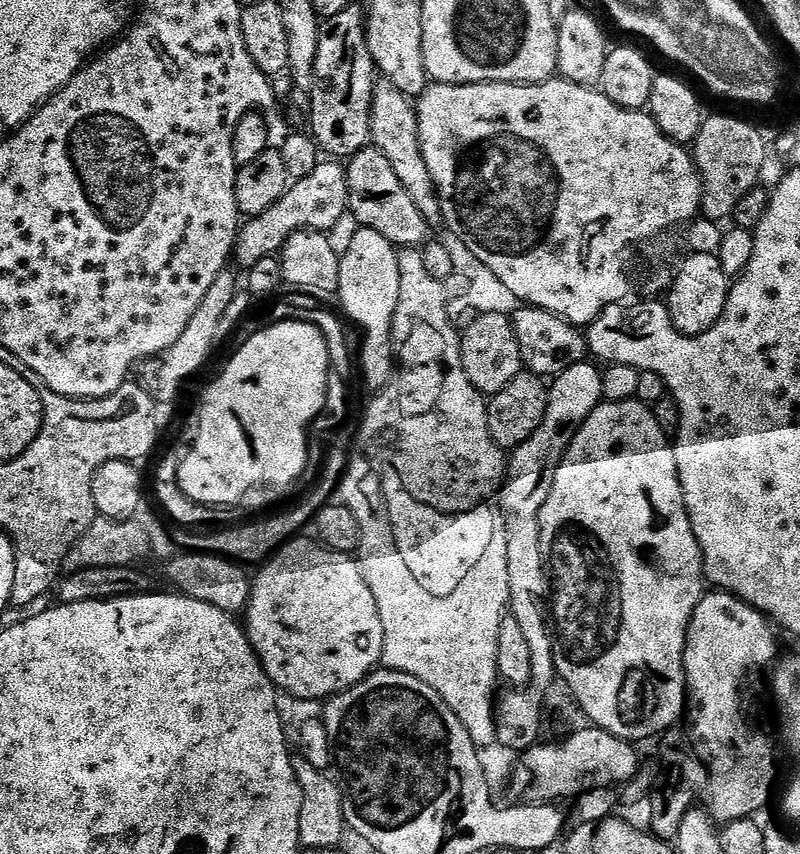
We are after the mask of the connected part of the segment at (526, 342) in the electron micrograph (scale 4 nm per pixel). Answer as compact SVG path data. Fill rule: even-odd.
M531 306L517 308L510 319L518 342L521 365L535 376L555 378L570 370L570 366L578 366L589 359L590 349L585 333L568 320Z

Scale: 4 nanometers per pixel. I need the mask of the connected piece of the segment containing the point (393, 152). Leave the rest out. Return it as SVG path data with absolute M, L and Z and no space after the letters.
M377 79L370 114L371 147L386 154L386 162L390 162L398 182L402 182L402 190L406 190L406 194L410 194L414 201L414 206L418 206L418 214L422 214L422 218L426 218L430 226L436 226L436 223L440 224L442 220L442 205L434 186L434 178L426 167L426 158L423 157L418 122L416 104L406 94L402 94L402 90L394 86L394 82Z

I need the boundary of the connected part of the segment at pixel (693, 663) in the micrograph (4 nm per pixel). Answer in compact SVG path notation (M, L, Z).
M723 590L705 594L688 623L684 644L688 740L708 771L703 807L720 826L747 820L763 809L776 780L772 744L752 729L744 709L744 696L740 693L748 668L771 665L777 659L780 644L775 631L773 621L763 612Z

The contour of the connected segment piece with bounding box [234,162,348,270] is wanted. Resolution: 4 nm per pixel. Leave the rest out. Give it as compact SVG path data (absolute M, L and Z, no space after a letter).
M320 162L312 173L297 179L295 183L288 187L286 194L282 194L282 198L278 198L278 202L274 202L274 206L270 206L270 210L262 210L262 214L243 221L240 234L236 237L236 250L234 253L235 263L240 263L241 269L250 269L258 262L262 262L262 258L267 256L276 256L287 244L288 239L296 232L311 230L325 234L331 233L331 228L343 216L346 216L348 212L348 173L343 163L334 163L338 164Z

